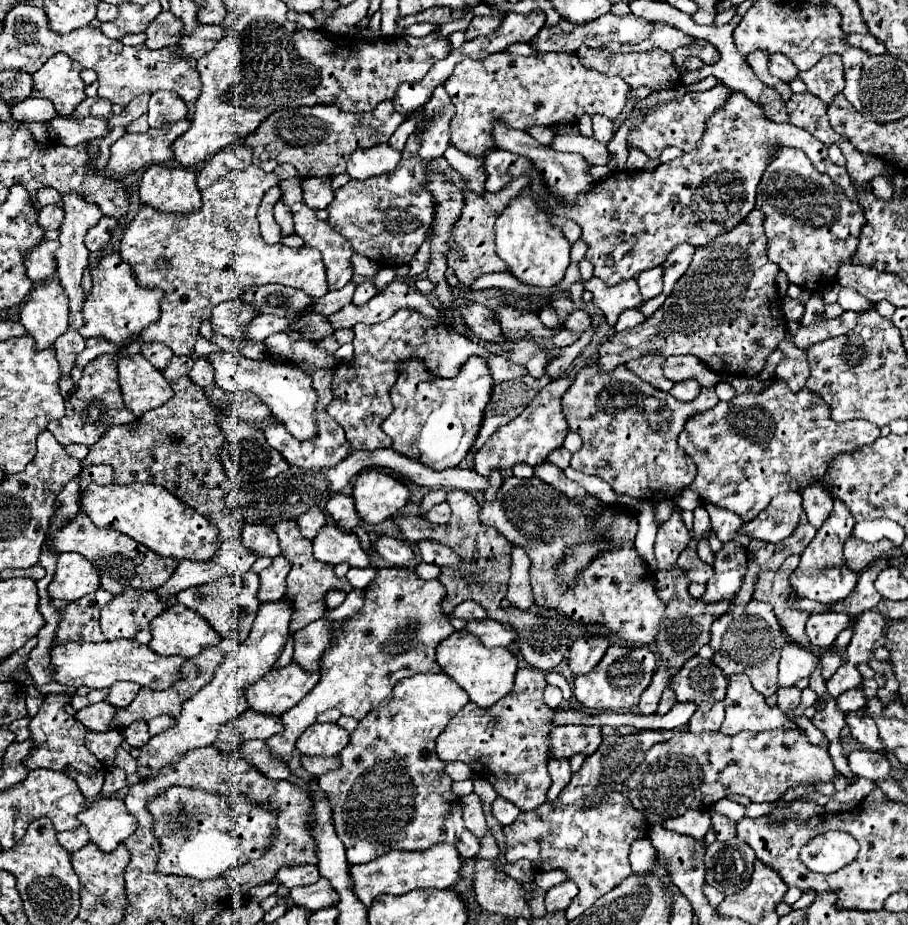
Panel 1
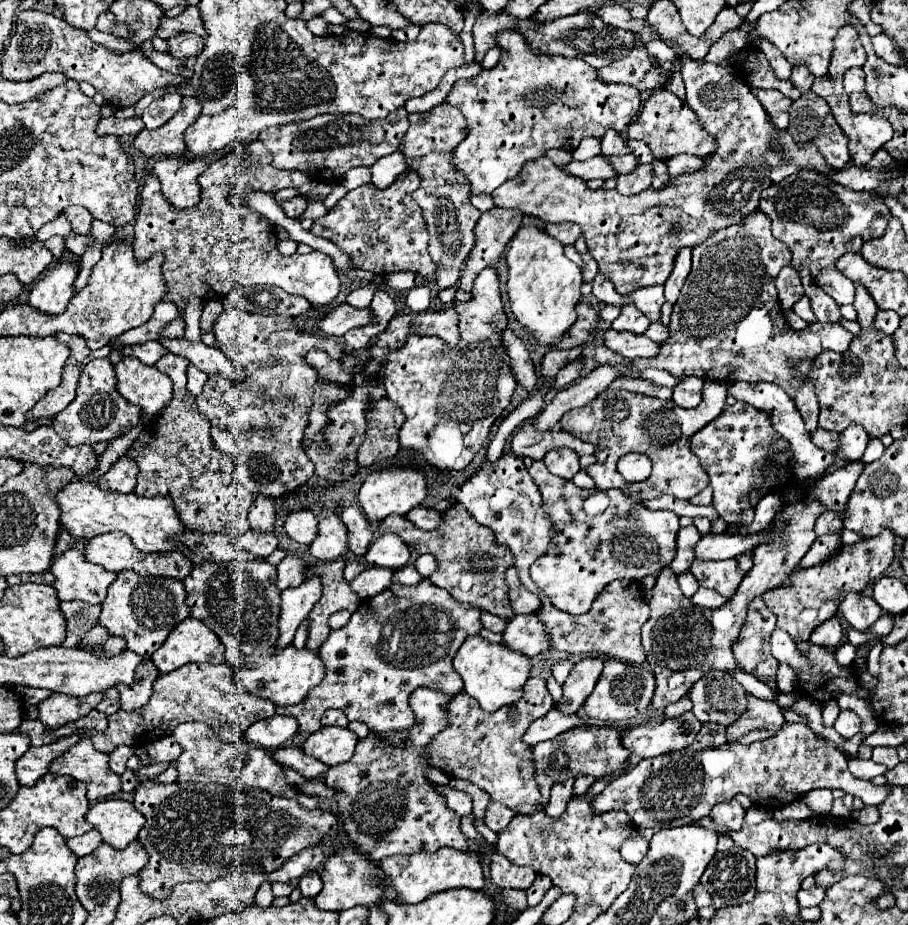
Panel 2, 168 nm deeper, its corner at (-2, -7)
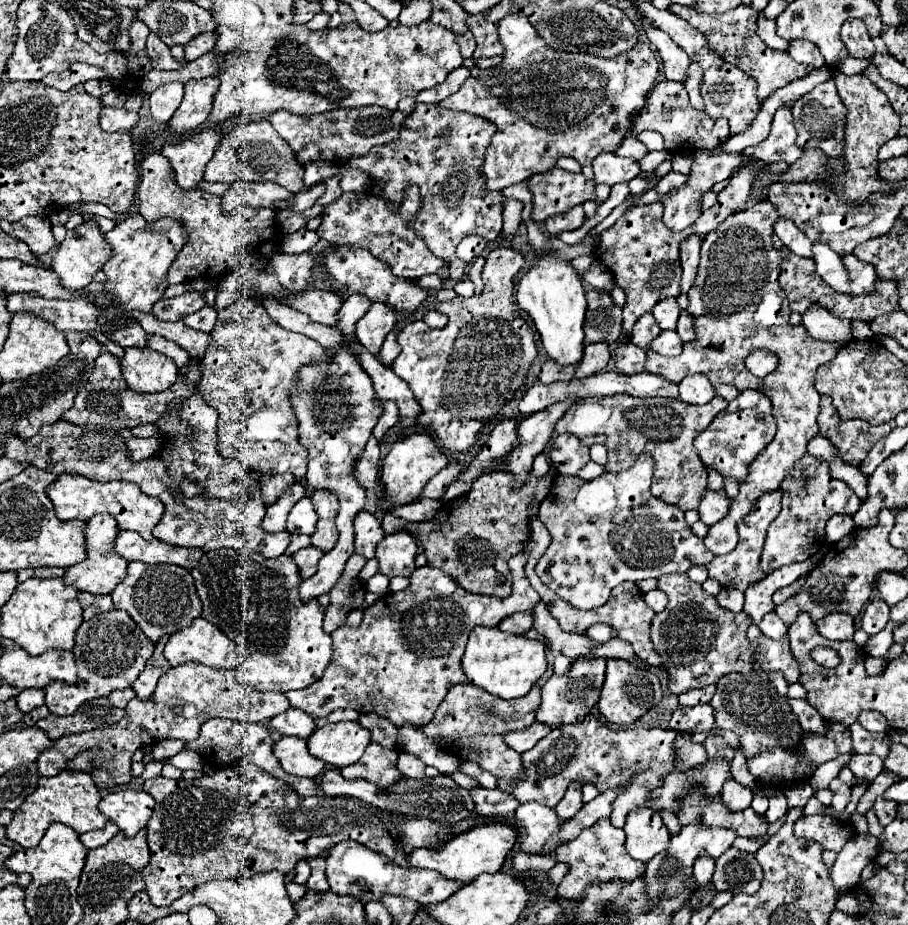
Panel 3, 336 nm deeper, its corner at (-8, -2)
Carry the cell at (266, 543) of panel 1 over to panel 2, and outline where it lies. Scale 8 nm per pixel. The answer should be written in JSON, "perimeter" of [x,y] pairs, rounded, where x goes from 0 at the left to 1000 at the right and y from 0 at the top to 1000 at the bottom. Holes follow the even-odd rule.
{"perimeter":[[[283,535],[274,552],[274,565],[279,574],[298,574],[303,568],[303,539]]]}

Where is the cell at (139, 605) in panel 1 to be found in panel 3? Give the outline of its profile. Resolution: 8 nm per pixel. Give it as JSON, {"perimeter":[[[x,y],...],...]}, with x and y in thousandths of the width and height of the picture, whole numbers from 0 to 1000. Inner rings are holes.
{"perimeter":[[[142,608],[140,623],[122,640],[122,646],[127,657],[138,659],[169,696],[173,696],[173,692],[180,688],[188,688],[202,681],[217,666],[221,666],[221,649],[217,646],[213,625],[208,616],[199,612],[162,612],[157,608]]]}

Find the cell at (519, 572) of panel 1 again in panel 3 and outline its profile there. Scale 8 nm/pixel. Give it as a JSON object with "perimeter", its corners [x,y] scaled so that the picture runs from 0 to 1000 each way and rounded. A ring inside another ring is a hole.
{"perimeter":[[[578,599],[559,606],[564,621],[564,640],[552,653],[532,653],[528,642],[517,642],[490,618],[466,612],[453,621],[450,636],[437,642],[420,644],[411,655],[402,657],[393,679],[378,675],[367,690],[367,711],[356,731],[336,746],[316,748],[323,765],[331,765],[345,776],[358,776],[371,765],[389,765],[398,772],[415,772],[431,778],[437,787],[455,783],[466,787],[477,776],[486,757],[499,739],[517,737],[508,724],[514,688],[523,677],[547,677],[565,662],[583,662],[589,657],[594,642],[585,636],[576,621]]]}

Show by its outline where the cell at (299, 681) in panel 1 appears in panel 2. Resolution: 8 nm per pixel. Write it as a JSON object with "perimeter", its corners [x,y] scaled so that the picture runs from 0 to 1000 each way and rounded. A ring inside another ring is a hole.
{"perimeter":[[[246,606],[246,609],[221,609],[202,626],[206,637],[206,654],[210,656],[210,667],[228,676],[248,697],[248,712],[259,723],[259,736],[263,743],[276,751],[301,758],[303,762],[327,762],[334,754],[349,743],[358,732],[358,719],[351,706],[338,699],[327,704],[323,697],[314,702],[303,702],[307,678],[305,669],[309,663],[309,639],[303,632],[305,615],[294,606]]]}

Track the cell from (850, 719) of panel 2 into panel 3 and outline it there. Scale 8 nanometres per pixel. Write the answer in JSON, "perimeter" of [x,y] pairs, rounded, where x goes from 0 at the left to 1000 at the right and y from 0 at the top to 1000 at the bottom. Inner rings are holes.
{"perimeter":[[[939,781],[939,785],[935,785],[935,789],[937,789],[942,813],[964,815],[968,819],[977,817],[982,802],[976,792],[955,791],[955,789],[950,789],[950,785],[946,781]]]}

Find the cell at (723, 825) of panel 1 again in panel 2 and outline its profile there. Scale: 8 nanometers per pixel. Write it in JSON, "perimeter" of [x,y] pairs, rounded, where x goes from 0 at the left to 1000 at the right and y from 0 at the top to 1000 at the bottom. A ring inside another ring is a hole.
{"perimeter":[[[812,864],[796,866],[783,875],[783,885],[790,892],[796,892],[803,896],[814,896],[818,892],[818,883],[820,883],[820,875],[814,870]]]}

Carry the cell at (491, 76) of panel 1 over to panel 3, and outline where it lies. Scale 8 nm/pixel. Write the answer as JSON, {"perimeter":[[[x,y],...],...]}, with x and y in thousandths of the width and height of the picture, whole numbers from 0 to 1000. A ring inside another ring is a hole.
{"perimeter":[[[569,15],[552,22],[550,43],[556,52],[554,67],[536,76],[525,71],[519,74],[519,82],[512,86],[512,91],[501,102],[483,110],[490,117],[517,121],[545,134],[547,143],[543,145],[532,177],[534,203],[543,208],[552,208],[563,199],[576,197],[587,188],[609,182],[616,169],[629,169],[638,177],[646,177],[662,164],[677,164],[695,141],[697,125],[710,115],[713,102],[724,84],[724,65],[710,48],[702,48],[697,54],[671,65],[642,56],[627,58],[602,50],[583,22]]]}

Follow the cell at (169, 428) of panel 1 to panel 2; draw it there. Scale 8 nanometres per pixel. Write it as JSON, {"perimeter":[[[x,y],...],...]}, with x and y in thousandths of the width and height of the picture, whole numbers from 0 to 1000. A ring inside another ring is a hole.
{"perimeter":[[[182,382],[171,392],[177,403],[188,408],[191,431],[188,438],[184,438],[184,442],[177,446],[177,457],[164,457],[140,488],[140,492],[153,503],[149,533],[153,537],[186,537],[199,565],[204,565],[208,572],[219,572],[224,576],[250,574],[263,581],[274,572],[272,557],[281,537],[268,529],[268,524],[257,522],[254,496],[248,490],[235,485],[230,472],[230,455],[217,444],[215,429],[204,418],[206,395],[206,388],[193,386],[191,382]]]}

